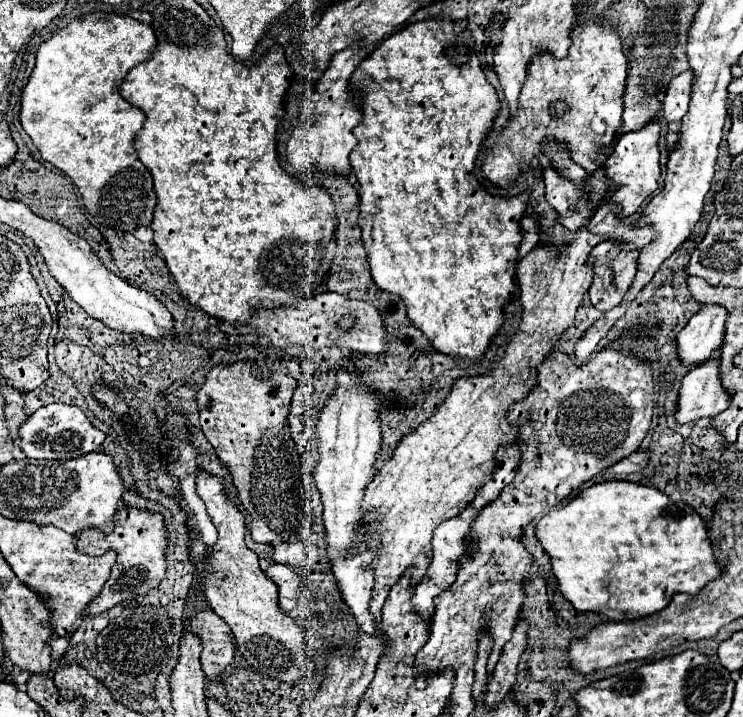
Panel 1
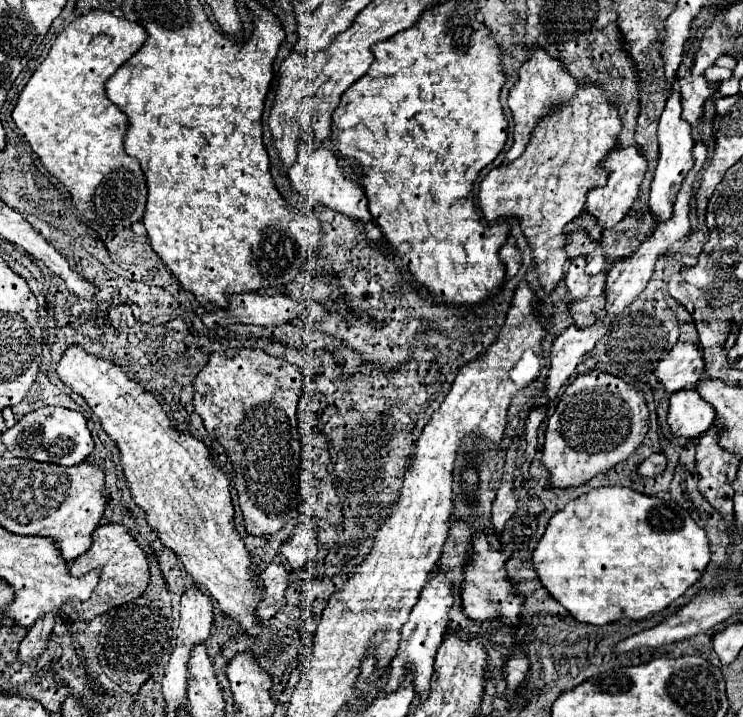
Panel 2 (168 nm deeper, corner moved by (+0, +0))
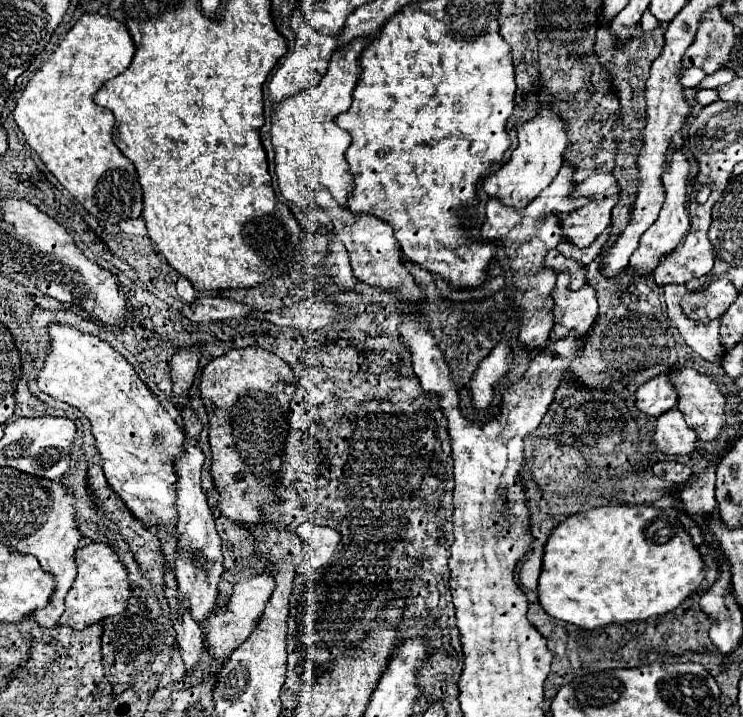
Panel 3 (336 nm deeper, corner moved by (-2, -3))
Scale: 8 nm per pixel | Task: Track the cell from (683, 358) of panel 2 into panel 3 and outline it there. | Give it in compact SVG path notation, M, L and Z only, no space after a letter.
M660 374L636 390L636 408L646 416L660 416L676 406L676 390L668 384L668 376Z

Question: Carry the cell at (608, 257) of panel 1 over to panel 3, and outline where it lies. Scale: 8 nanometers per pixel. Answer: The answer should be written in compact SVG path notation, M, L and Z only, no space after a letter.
M558 274L556 286L552 290L554 336L556 338L568 338L568 336L582 338L588 334L588 330L592 328L596 320L598 302L596 302L596 294L588 286L576 292L570 292L566 288L568 280L570 280L568 274Z

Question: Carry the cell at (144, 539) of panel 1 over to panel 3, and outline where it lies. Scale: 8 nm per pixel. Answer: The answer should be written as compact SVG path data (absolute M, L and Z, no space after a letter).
M88 544L74 554L78 576L72 590L66 596L66 610L60 616L60 626L70 626L72 630L84 630L90 624L96 624L108 616L120 614L130 596L128 570L118 560L116 552L108 544Z

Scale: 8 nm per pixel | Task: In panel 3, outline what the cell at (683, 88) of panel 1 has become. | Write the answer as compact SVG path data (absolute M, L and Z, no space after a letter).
M670 150L668 152L668 160L670 160L670 166L668 166L668 172L664 174L664 188L666 188L666 200L660 208L660 216L658 220L642 234L640 238L640 246L636 248L634 256L630 258L630 264L628 268L632 268L632 272L640 274L640 276L650 276L662 258L670 256L678 244L682 242L682 236L688 232L688 226L690 226L690 220L686 216L686 182L688 182L688 170L690 170L690 164L686 160L686 156L682 154L682 150Z

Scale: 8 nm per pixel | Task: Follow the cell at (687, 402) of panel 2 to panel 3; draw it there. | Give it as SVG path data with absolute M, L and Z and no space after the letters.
M672 408L658 416L654 446L666 456L684 456L696 448L696 434L686 426L678 408Z

